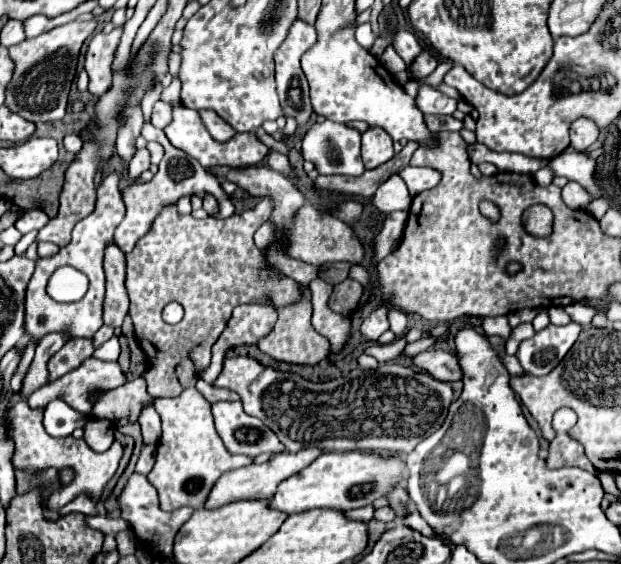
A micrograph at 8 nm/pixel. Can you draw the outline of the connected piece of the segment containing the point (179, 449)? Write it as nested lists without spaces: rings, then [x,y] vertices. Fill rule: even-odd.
[[[196,388],[184,390],[178,398],[156,398],[156,412],[162,418],[162,438],[158,442],[156,464],[148,474],[148,480],[160,494],[162,510],[176,510],[180,506],[202,508],[202,502],[220,474],[254,462],[250,456],[230,454],[224,448],[214,430],[210,404]]]

